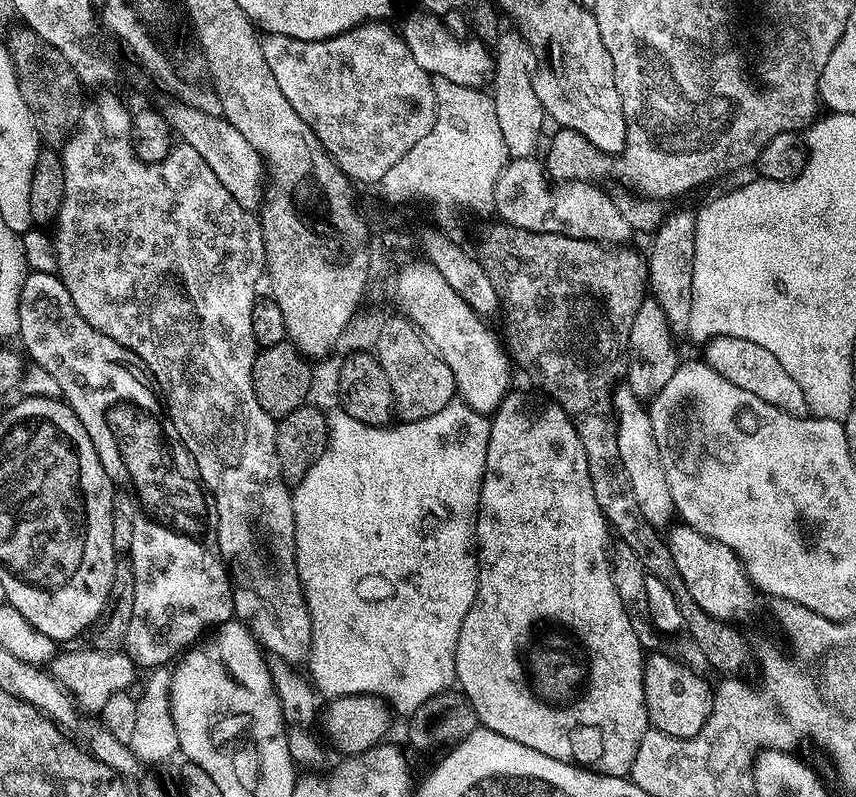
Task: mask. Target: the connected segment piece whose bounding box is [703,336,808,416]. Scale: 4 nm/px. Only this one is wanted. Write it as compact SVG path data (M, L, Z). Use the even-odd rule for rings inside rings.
M714 336L707 341L703 359L722 378L734 382L734 386L742 386L742 390L750 390L758 398L762 398L767 404L780 408L783 412L789 412L791 416L804 416L808 412L808 403L794 378L762 346L758 346L749 340L734 338L733 336Z

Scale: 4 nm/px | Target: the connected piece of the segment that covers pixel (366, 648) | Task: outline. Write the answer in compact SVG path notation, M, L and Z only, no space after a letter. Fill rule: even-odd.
M463 402L450 403L438 410L438 414L430 414L421 420L400 422L395 426L363 424L358 422L358 418L350 418L350 414L343 410L335 411L327 413L327 448L292 492L296 523L296 569L300 575L300 585L304 588L304 600L308 603L312 623L312 645L306 661L309 672L307 675L321 697L378 696L390 702L397 713L400 711L411 714L418 710L418 706L422 706L422 702L434 698L440 692L449 691L456 678L458 634L462 630L466 614L470 614L470 606L474 606L474 598L480 585L478 552L474 547L474 525L486 466L488 435L492 433L492 426L485 413L475 412L469 404Z

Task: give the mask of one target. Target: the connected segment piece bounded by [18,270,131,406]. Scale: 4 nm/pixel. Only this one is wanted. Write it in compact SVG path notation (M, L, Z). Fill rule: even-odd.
M29 271L24 278L24 285L20 291L20 330L18 340L24 343L26 351L32 355L32 360L45 372L46 375L52 376L54 383L60 387L59 395L65 401L76 400L82 402L84 400L96 400L100 402L100 384L104 382L104 392L110 386L110 380L114 378L114 382L118 382L118 376L122 378L124 372L120 368L128 366L130 358L128 356L131 351L126 346L122 346L118 342L114 342L114 338L110 338L106 334L102 334L102 330L98 330L94 326L90 326L90 322L86 322L86 318L82 318L82 314L78 314L78 306L74 306L74 298L70 298L70 290L66 290L66 286L60 280L59 275L55 271L35 272Z

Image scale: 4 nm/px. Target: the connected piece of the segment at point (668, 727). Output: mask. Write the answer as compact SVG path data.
M653 651L644 661L644 701L648 711L648 723L662 734L670 734L679 740L694 738L694 734L698 734L698 730L706 726L706 718L710 718L712 713L713 689L710 684L708 688L707 682L700 677L701 673L697 669L688 667L675 655L667 656L666 653L660 651Z

